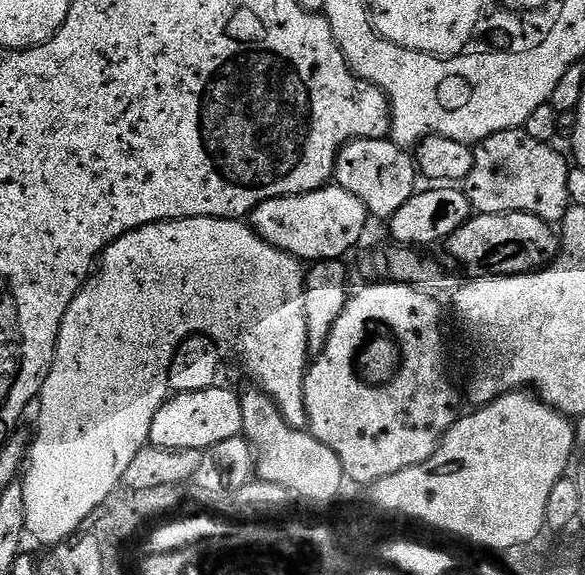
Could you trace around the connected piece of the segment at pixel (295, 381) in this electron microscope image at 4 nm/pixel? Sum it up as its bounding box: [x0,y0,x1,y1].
[21,217,312,547]

